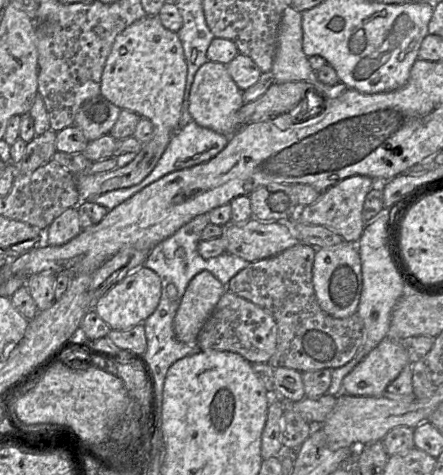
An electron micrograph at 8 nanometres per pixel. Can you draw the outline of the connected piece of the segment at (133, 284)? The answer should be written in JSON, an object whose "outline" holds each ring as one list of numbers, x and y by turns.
{"outline":[[141,266,126,275,96,302,94,310,112,330,128,330,144,321,155,311,161,298,161,279,153,270]]}

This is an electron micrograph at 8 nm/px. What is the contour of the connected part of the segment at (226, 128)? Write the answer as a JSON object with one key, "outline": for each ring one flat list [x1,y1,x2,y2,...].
{"outline":[[207,61,195,74,189,93,189,112,199,126,231,136,239,125,238,111,244,105,243,91,231,78,225,64]]}

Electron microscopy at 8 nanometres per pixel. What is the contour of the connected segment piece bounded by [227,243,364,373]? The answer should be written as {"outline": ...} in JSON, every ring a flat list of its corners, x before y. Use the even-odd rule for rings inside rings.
{"outline":[[298,243,274,257,249,263,227,285,230,292,264,308,273,316,278,330,277,345,267,362,273,368,284,367,301,373,340,368,352,360,363,343,364,324,357,313,346,318,334,318,320,308,312,284,315,253,316,248]]}

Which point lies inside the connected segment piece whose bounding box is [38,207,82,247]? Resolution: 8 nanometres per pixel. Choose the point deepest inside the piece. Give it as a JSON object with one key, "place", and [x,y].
{"place":[66,226]}

